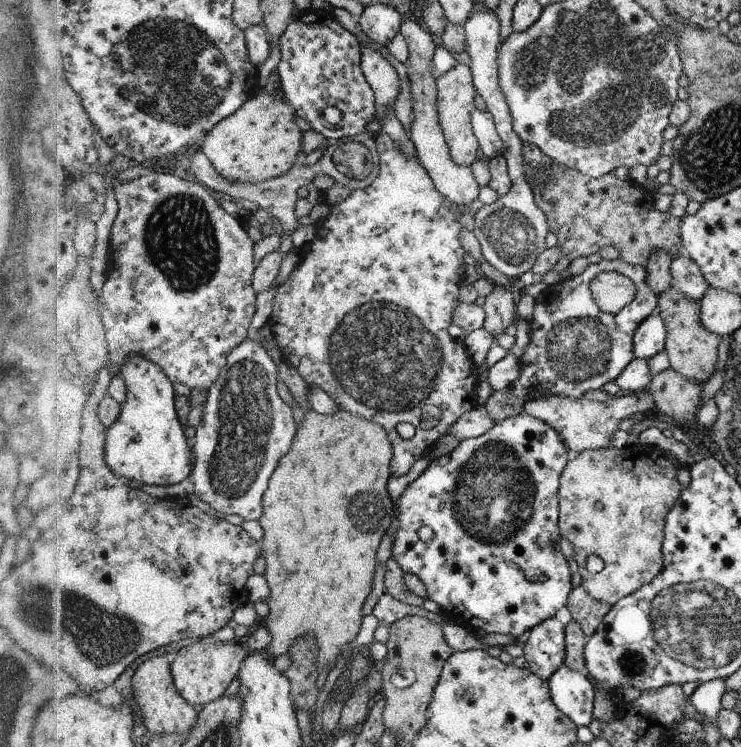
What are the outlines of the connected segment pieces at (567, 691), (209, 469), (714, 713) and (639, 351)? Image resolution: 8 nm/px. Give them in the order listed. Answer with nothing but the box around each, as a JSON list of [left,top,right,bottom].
[[547,664,594,727],[191,339,298,521],[690,679,725,724],[635,314,667,362]]

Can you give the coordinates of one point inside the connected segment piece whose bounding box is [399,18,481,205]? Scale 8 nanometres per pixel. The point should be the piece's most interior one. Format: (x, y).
(456, 182)

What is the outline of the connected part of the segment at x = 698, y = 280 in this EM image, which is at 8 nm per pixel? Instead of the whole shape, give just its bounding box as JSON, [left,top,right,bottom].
[671,253,709,302]

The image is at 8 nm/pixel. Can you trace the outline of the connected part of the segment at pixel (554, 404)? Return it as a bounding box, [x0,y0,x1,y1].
[523,391,655,457]

